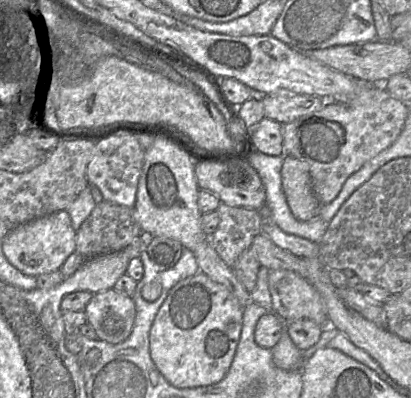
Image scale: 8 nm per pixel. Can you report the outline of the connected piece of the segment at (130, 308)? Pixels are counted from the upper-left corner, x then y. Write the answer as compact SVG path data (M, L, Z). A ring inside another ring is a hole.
M113 289L94 294L85 310L86 320L100 341L119 344L125 341L133 328L135 304L132 297Z

